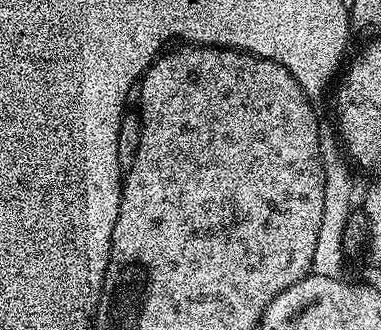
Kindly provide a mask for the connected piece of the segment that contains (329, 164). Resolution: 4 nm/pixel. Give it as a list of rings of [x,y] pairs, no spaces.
[[[328,129],[320,132],[320,159],[324,162],[326,194],[322,204],[322,226],[318,228],[318,241],[314,245],[311,274],[339,279],[345,274],[344,262],[346,262],[342,233],[346,233],[346,221],[350,221],[354,210],[352,202],[355,199],[357,202],[358,193],[356,197],[356,183],[352,180],[353,168],[342,150],[342,144],[339,138]]]

